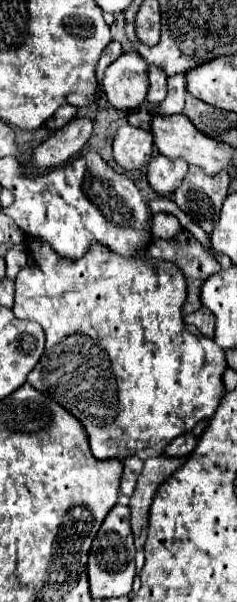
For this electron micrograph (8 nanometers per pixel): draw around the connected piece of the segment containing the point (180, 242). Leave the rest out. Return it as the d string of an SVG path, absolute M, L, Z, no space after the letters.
M179 231L173 239L153 239L145 257L173 261L187 279L187 301L183 305L183 315L201 309L201 285L205 279L221 269L215 257L187 231Z

